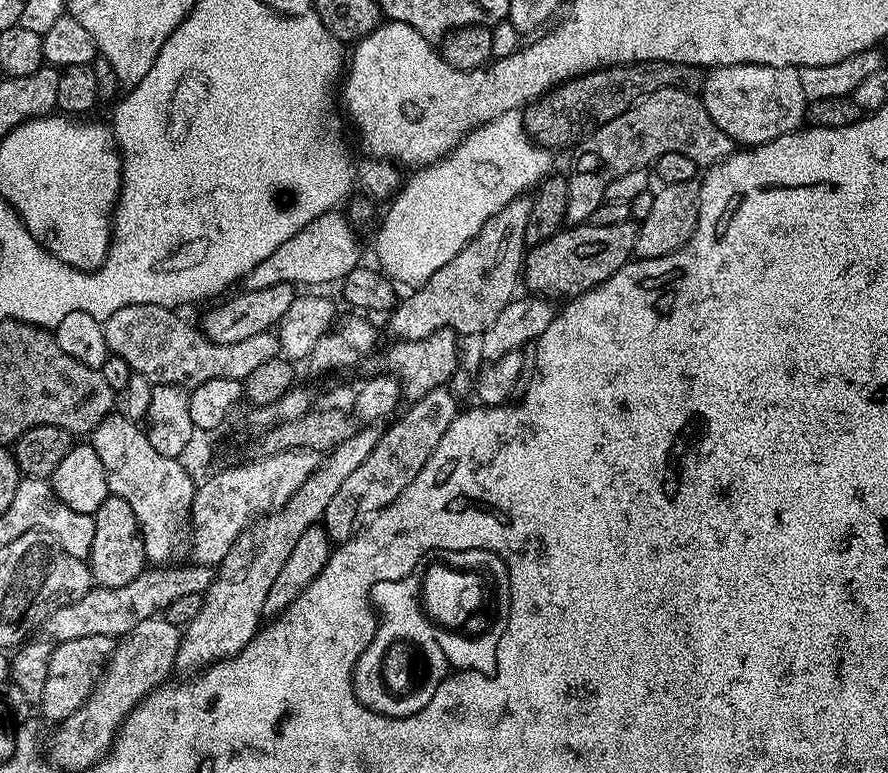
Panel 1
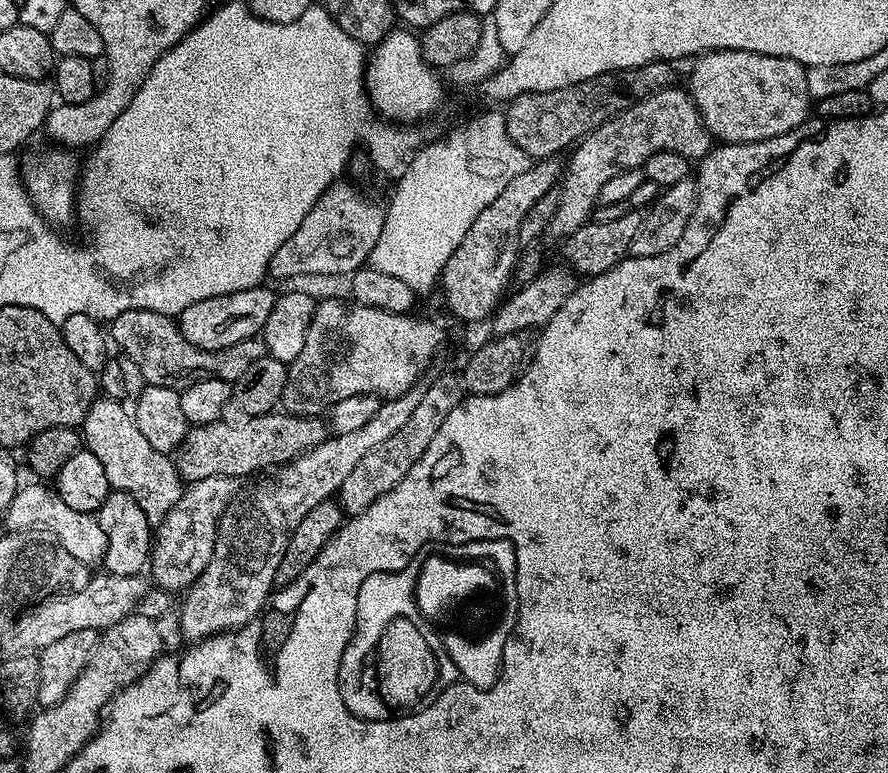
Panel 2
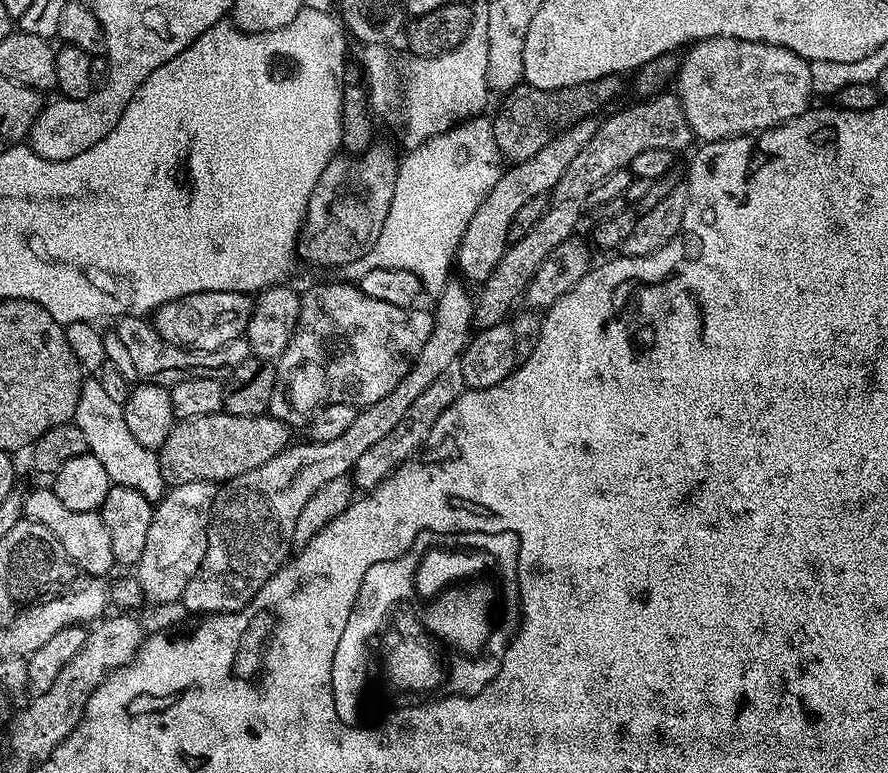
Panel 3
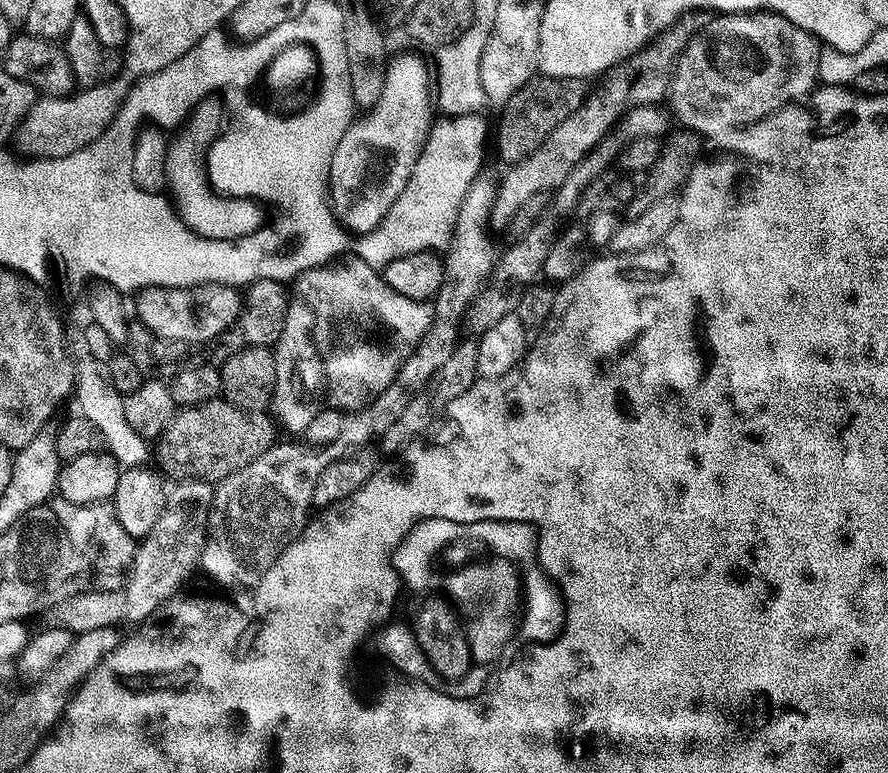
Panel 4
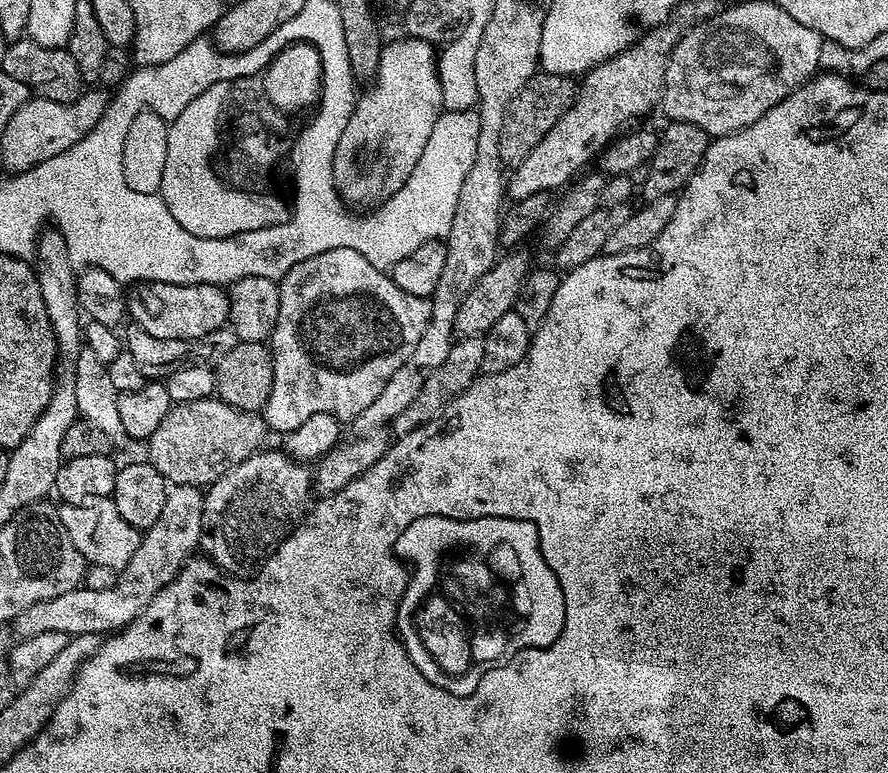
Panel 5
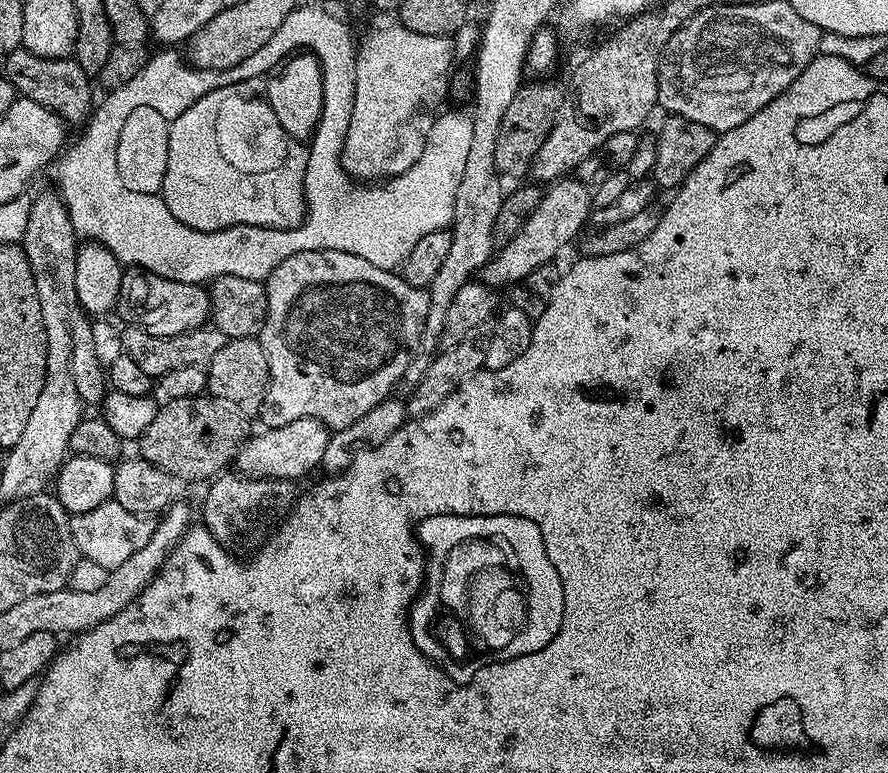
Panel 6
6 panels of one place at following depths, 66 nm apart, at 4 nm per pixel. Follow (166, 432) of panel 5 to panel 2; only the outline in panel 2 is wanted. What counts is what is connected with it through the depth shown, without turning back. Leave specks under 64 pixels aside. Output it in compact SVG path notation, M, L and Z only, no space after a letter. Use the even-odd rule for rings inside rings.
M273 410L265 416L245 419L245 424L227 424L224 418L214 424L201 424L193 427L185 436L183 444L175 453L174 463L184 482L215 476L252 476L263 468L283 466L328 439L329 425L325 421L323 424L320 419L319 415L293 416L290 412Z

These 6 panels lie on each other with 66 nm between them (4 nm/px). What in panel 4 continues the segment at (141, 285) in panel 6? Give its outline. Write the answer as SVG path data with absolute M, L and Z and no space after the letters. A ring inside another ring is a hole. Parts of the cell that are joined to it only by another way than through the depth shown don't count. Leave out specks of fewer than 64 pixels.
M200 284L196 288L141 288L135 293L134 300L135 319L161 340L173 345L204 344L222 335L231 324L233 327L242 311L241 293L230 284Z

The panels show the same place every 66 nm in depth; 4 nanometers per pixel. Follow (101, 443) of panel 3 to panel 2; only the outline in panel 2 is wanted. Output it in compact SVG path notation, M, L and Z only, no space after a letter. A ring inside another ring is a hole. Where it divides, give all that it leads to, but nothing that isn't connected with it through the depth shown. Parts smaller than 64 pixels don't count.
M98 398L88 407L82 425L82 440L87 451L102 462L102 470L106 470L109 485L117 492L130 494L138 506L142 506L142 514L146 514L149 524L159 525L161 520L170 514L170 510L180 501L182 481L171 455L156 452L146 438L142 438L142 430L136 428L133 413L124 409L125 405L118 400Z

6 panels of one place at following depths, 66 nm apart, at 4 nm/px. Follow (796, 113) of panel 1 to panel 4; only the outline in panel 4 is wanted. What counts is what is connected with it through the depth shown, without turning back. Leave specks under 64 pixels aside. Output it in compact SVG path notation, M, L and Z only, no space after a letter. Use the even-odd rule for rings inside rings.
M761 10L747 14L720 14L709 20L712 21L689 39L676 59L668 87L667 107L675 119L677 116L684 123L681 125L685 129L704 138L716 136L719 132L731 133L747 124L757 124L787 104L803 101L817 87L818 41L810 33L795 28L783 16L771 10Z

